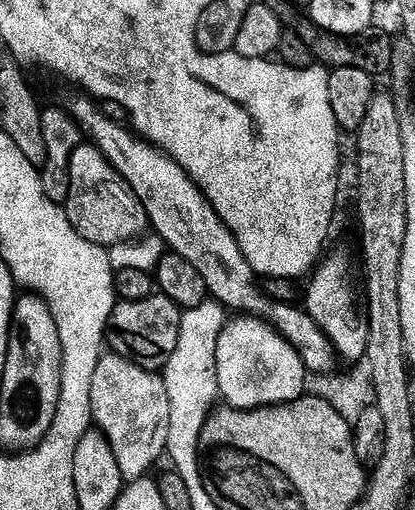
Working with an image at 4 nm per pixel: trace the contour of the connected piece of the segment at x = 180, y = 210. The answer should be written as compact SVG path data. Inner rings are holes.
M82 97L73 99L71 106L69 105L71 117L115 167L115 171L127 181L128 188L135 193L135 197L145 208L150 219L150 229L159 233L158 241L170 253L185 256L185 260L189 260L189 264L197 268L201 280L205 280L208 295L220 306L231 312L262 316L274 323L279 333L287 338L289 344L293 344L303 357L303 365L308 371L334 371L335 362L337 363L335 345L327 339L325 332L321 332L319 325L310 318L306 310L298 305L290 306L287 302L274 302L259 291L259 286L255 283L255 271L245 260L241 248L237 248L237 240L231 235L221 216L217 216L207 197L200 193L187 194L187 190L196 189L195 181L164 150L151 145L146 138L140 138L126 125L123 127L121 123L106 118L94 106L96 103L90 97ZM194 206L195 218L183 218L187 210L193 209Z

